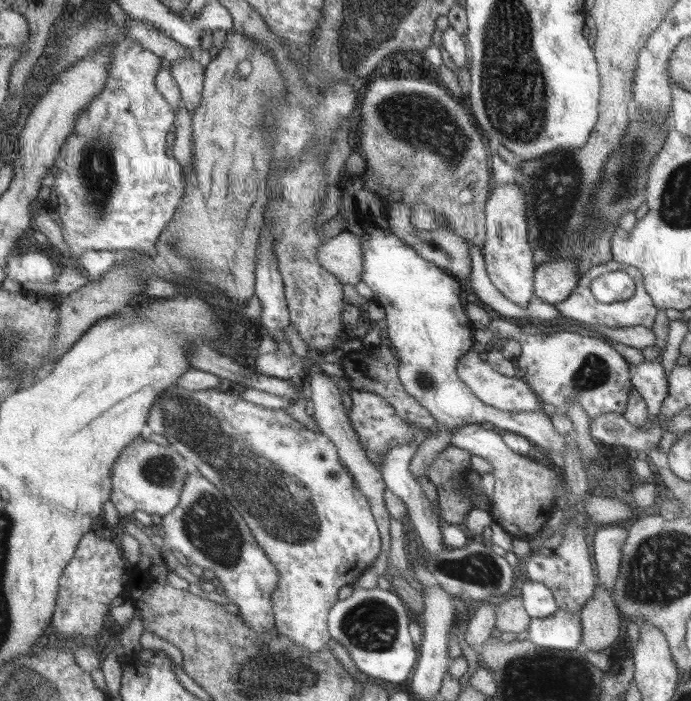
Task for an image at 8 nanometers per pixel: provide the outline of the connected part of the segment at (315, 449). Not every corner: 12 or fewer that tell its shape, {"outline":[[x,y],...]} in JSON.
{"outline":[[229,387],[159,396],[147,431],[277,567],[310,653],[382,550],[329,435]]}

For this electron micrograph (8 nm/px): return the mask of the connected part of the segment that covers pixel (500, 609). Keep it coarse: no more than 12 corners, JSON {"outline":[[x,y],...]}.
{"outline":[[518,594],[497,603],[496,627],[524,632],[532,621]]}

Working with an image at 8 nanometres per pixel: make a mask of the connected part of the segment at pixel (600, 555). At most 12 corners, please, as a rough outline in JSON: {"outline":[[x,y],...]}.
{"outline":[[600,526],[592,538],[600,584],[614,594],[628,530]]}

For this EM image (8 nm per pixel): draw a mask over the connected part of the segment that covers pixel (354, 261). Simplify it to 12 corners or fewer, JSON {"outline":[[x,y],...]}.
{"outline":[[343,231],[317,250],[344,284],[362,280],[359,238]]}

